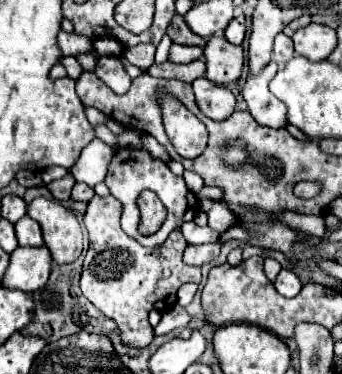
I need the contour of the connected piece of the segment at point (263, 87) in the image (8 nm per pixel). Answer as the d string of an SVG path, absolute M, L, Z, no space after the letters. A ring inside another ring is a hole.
M271 61L265 65L261 73L249 75L243 87L243 97L247 101L247 111L259 125L271 129L283 129L289 123L287 107L267 87L275 73L277 73L277 63Z

